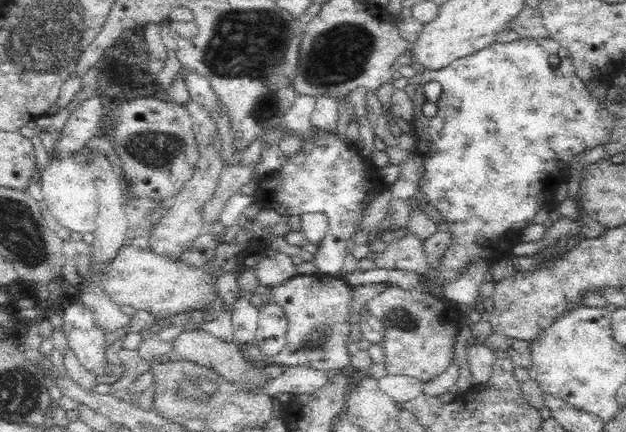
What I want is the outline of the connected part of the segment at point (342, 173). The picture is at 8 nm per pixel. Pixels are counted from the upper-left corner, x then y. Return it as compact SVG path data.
M313 128L308 133L295 133L302 136L302 147L287 162L271 175L264 176L258 184L256 202L259 207L270 208L282 216L283 222L293 215L323 213L328 218L329 228L314 254L314 264L319 273L339 276L343 268L343 260L348 252L347 240L351 239L360 228L365 208L376 194L387 190L387 184L378 175L378 168L371 162L371 158L363 154L359 146L345 143L335 132Z

